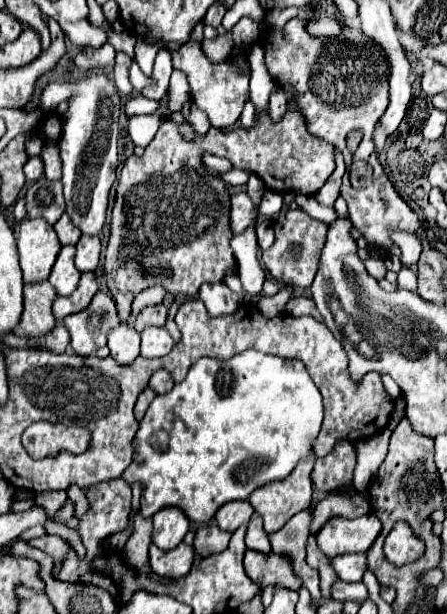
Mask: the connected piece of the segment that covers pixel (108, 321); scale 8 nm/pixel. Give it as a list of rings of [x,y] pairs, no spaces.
[[[98,291],[84,311],[64,317],[62,323],[70,333],[70,347],[74,353],[88,357],[106,345],[106,333],[120,325],[120,317],[114,299]]]

